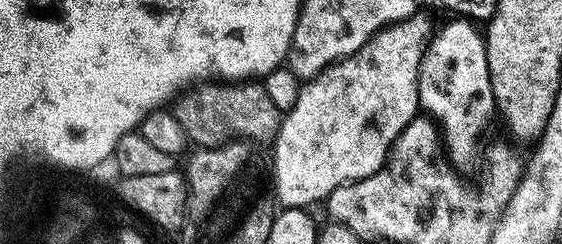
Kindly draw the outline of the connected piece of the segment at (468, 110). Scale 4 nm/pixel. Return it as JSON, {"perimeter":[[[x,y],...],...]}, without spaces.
{"perimeter":[[[452,17],[445,27],[437,26],[435,28],[434,34],[428,41],[427,47],[424,49],[424,56],[422,57],[422,65],[420,66],[420,80],[418,81],[418,94],[420,95],[420,107],[423,108],[425,112],[435,122],[438,124],[439,130],[442,132],[442,147],[446,152],[446,159],[453,168],[461,169],[460,167],[468,167],[471,165],[475,159],[478,159],[478,153],[476,157],[476,150],[481,150],[482,144],[480,145],[480,130],[483,129],[487,119],[488,114],[493,114],[494,104],[492,101],[492,86],[490,85],[488,77],[488,62],[486,61],[486,45],[484,44],[484,36],[482,34],[481,28],[475,22],[469,21],[464,17]]]}

